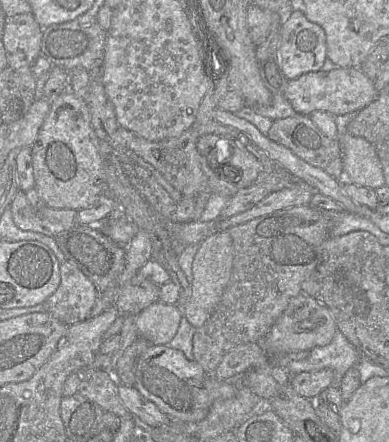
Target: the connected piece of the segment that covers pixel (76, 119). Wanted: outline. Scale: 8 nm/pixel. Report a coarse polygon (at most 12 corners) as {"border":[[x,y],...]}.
{"border":[[66,90],[30,147],[46,206],[79,211],[106,189],[85,100]]}

